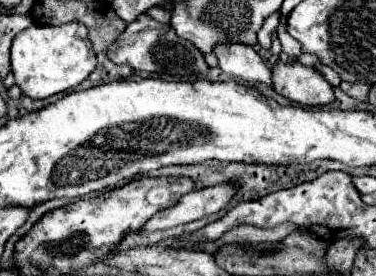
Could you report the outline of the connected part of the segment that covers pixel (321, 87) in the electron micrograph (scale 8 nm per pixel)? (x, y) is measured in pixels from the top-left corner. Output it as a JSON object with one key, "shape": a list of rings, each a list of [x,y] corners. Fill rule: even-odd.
{"shape":[[[276,63],[272,67],[274,89],[292,103],[318,107],[334,103],[334,87],[312,67],[300,63]]]}

